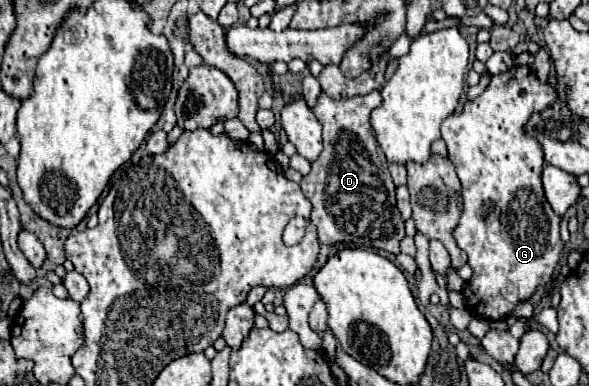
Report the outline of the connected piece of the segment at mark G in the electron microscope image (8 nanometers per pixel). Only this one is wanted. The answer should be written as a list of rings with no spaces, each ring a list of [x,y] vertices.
[[[513,65],[509,71],[493,75],[487,89],[463,105],[461,115],[453,113],[441,125],[441,137],[447,143],[449,159],[453,161],[463,187],[463,215],[453,237],[467,253],[473,269],[473,277],[467,281],[463,295],[467,299],[467,311],[475,317],[485,317],[487,321],[505,319],[517,303],[531,297],[537,285],[551,281],[563,253],[565,245],[559,237],[561,219],[545,199],[541,183],[541,171],[545,165],[543,149],[539,141],[525,131],[531,115],[549,109],[555,101],[557,89],[551,81],[541,81],[527,65]]]

